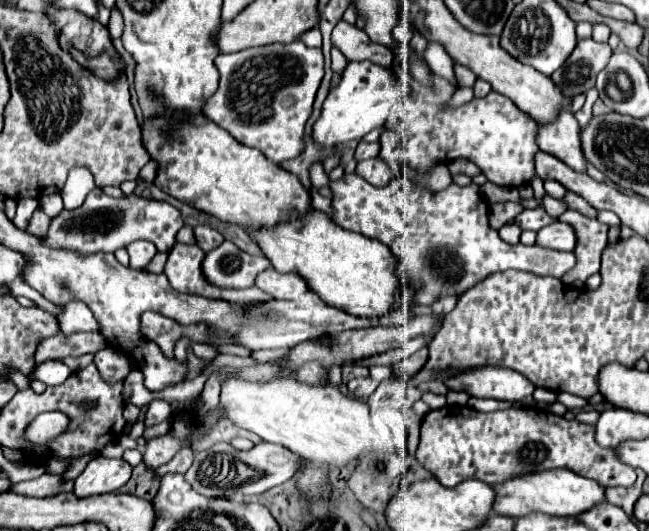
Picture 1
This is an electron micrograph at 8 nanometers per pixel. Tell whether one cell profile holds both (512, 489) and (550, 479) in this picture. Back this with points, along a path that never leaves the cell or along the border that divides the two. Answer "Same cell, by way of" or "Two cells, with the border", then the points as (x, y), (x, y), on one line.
Same cell, by way of (532, 493)

